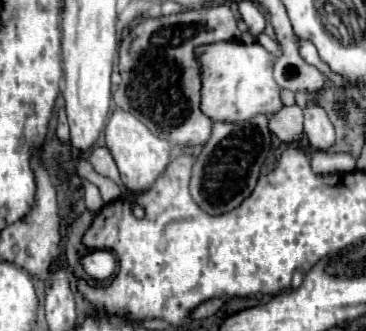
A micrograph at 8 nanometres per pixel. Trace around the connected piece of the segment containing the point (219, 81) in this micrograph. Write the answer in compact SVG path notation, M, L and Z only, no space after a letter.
M218 41L214 45L200 45L196 49L196 57L202 69L202 113L206 113L212 121L248 121L260 113L276 113L284 107L280 99L280 87L274 81L274 55L266 51L260 43L244 43L244 41Z

